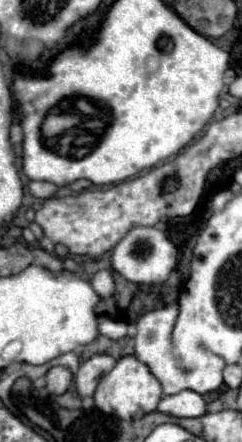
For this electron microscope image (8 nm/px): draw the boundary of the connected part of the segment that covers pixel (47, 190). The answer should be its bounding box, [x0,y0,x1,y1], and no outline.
[28,181,58,199]

